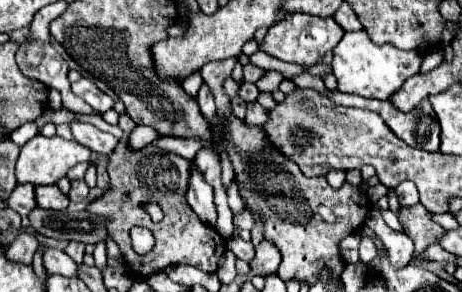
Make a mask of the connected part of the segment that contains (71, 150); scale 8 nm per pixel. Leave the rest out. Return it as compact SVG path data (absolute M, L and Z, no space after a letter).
M36 135L32 137L20 151L18 163L16 163L16 179L18 183L32 183L32 185L52 185L58 179L66 175L66 171L82 161L92 161L92 151L78 141L66 141L62 137L44 137Z

